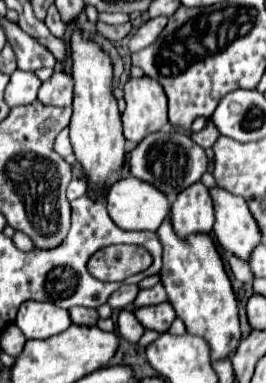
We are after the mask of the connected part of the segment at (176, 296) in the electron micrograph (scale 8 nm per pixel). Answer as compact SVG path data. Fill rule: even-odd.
M170 219L158 229L158 237L164 245L160 279L166 287L168 299L176 309L178 317L184 321L190 335L200 335L210 345L210 359L228 359L240 343L240 321L238 321L238 301L232 291L232 283L224 271L222 259L210 235L190 235L186 243L174 235Z

